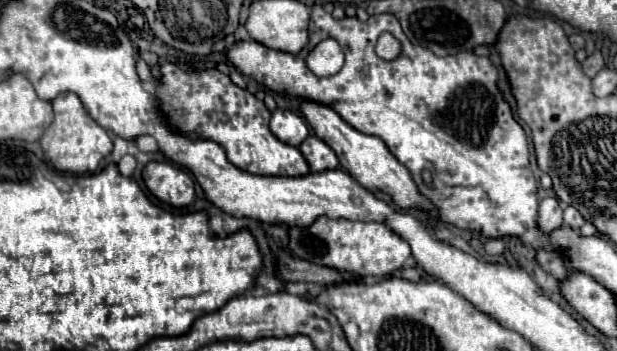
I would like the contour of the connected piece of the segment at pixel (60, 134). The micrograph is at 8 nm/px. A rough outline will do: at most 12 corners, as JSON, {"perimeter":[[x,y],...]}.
{"perimeter":[[59,94],[41,138],[59,172],[97,170],[113,150],[77,94]]}

